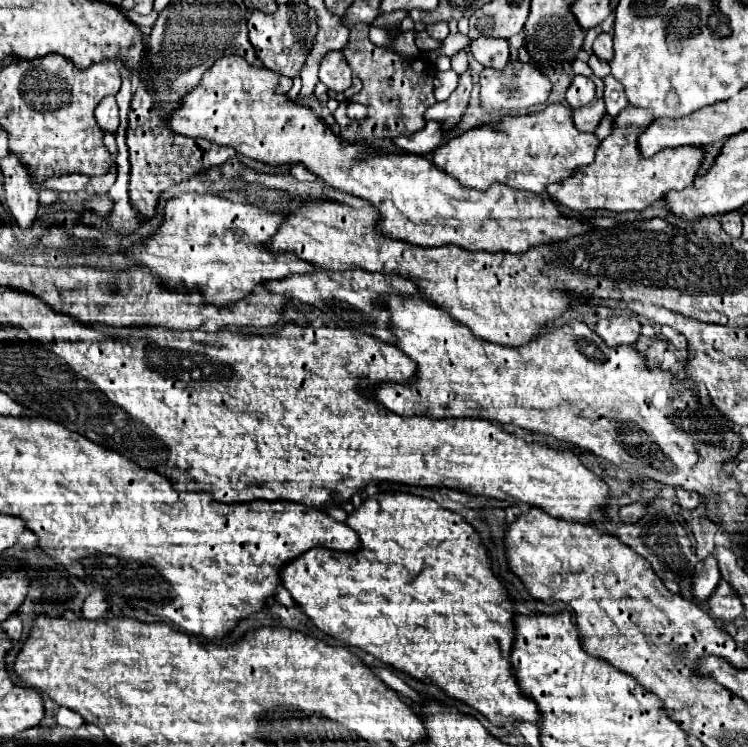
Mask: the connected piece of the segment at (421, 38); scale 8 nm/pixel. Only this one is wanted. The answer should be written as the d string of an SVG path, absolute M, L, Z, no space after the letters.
M419 31L419 33L417 33L415 43L417 43L417 47L419 47L421 51L435 51L435 49L441 45L441 41L431 39L431 37L429 37L425 31Z

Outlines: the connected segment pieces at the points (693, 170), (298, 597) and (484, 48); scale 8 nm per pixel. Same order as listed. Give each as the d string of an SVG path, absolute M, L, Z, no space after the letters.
M639 107L623 109L611 127L611 133L601 141L595 161L587 167L579 167L571 177L547 185L547 195L559 205L577 213L585 209L609 209L609 211L643 211L653 201L661 199L671 189L683 189L697 175L703 159L703 151L697 147L667 147L655 153L651 159L643 159L635 147L635 135L653 123L651 115Z
M381 491L379 497L375 495L375 497L363 499L363 503L357 509L347 513L347 525L359 535L359 547L355 551L345 553L345 551L313 547L307 553L299 555L297 559L289 561L287 567L283 565L279 571L279 579L283 581L283 587L291 593L293 601L305 611L305 615L313 621L313 625L321 629L323 633L339 639L345 645L353 645L353 647L363 649L365 653L371 653L385 665L391 665L403 673L409 673L415 679L421 679L421 681L429 679L437 683L449 697L455 697L467 703L469 707L477 709L493 725L509 725L509 723L515 723L517 719L537 723L539 713L535 711L535 705L531 703L531 699L523 699L523 695L519 695L519 687L515 687L515 679L511 679L511 667L507 667L507 655L511 653L511 639L513 639L513 623L511 623L513 605L509 603L509 593L501 587L501 583L491 573L491 561L487 557L485 547L481 545L479 533L475 533L475 529L459 513L441 509L431 499L401 493L401 491Z
M479 37L471 41L471 51L475 59L493 69L505 69L509 63L509 43L505 39L487 39Z

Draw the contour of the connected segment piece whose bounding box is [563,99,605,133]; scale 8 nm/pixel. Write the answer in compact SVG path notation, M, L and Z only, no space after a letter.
M593 99L587 107L579 107L579 109L573 109L571 105L563 103L571 115L573 115L573 123L579 131L587 131L587 133L593 133L597 123L603 119L605 115L605 105L603 105L603 99Z

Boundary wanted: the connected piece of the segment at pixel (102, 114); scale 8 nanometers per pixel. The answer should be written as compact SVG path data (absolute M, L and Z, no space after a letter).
M105 97L99 107L95 109L95 117L97 117L97 123L101 129L107 129L107 131L113 131L119 127L119 109L117 109L117 101L115 97Z

